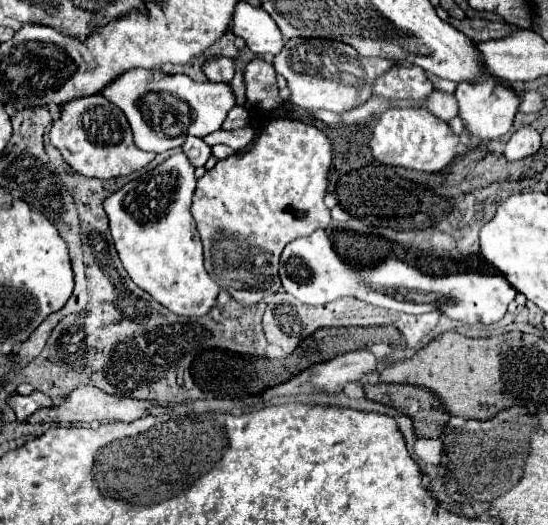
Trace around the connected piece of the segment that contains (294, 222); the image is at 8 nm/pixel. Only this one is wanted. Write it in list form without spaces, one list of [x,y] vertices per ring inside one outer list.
[[[280,118],[269,122],[267,128],[259,134],[259,138],[253,142],[253,146],[249,146],[245,152],[237,152],[237,154],[231,154],[231,156],[219,160],[213,170],[209,170],[203,178],[197,180],[197,190],[195,190],[195,196],[193,196],[191,214],[193,214],[193,218],[197,222],[197,230],[201,234],[201,242],[203,242],[203,250],[205,250],[205,268],[207,268],[209,276],[219,284],[219,288],[223,288],[223,290],[227,290],[231,294],[231,298],[235,298],[241,304],[255,304],[255,302],[263,300],[265,296],[275,294],[281,288],[281,280],[279,280],[279,258],[281,258],[283,248],[289,242],[293,242],[295,238],[299,238],[299,236],[307,236],[307,234],[311,234],[315,230],[319,230],[319,228],[327,228],[329,226],[331,214],[329,214],[329,208],[323,202],[323,196],[325,196],[327,184],[329,184],[327,178],[329,178],[331,158],[333,158],[331,144],[329,144],[327,136],[319,128],[309,126],[309,124],[303,124],[299,120]]]

